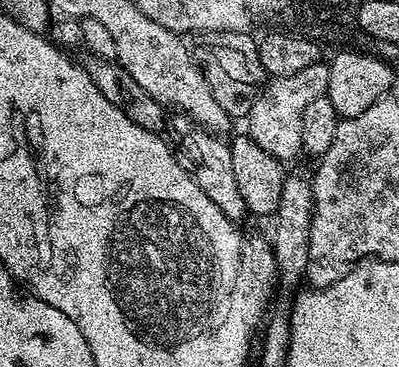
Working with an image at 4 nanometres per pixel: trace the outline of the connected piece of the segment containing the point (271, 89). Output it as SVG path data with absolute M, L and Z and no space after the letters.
M320 61L309 69L301 69L301 73L293 73L291 77L275 77L270 82L256 94L251 104L249 134L253 141L257 141L257 145L261 145L261 149L265 149L265 153L273 153L273 157L280 161L288 161L303 151L301 113L305 113L305 105L309 105L309 101L327 94L329 66Z

